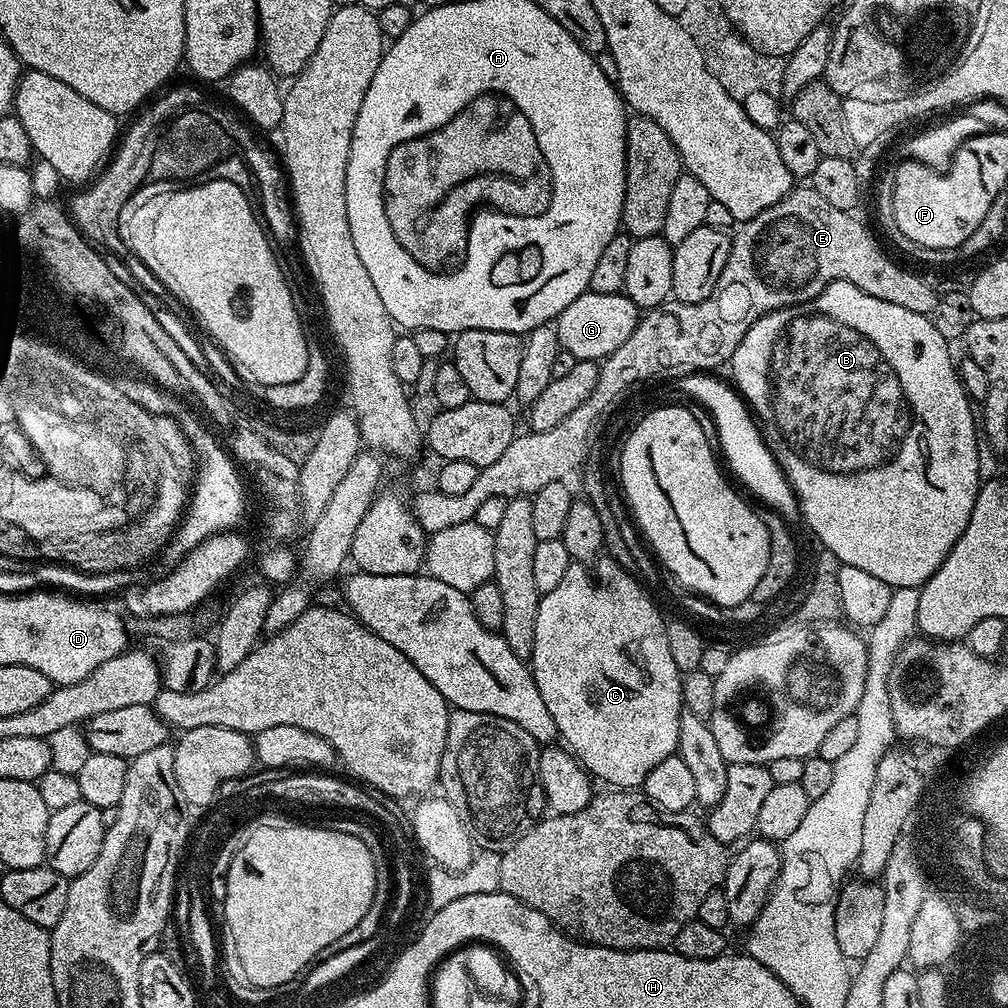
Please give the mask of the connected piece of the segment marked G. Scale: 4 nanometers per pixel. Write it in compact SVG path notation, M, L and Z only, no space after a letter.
M586 291L574 298L566 310L562 310L562 314L554 321L554 327L561 349L574 354L576 361L603 362L610 354L614 354L614 350L618 350L618 346L622 346L622 342L626 342L626 338L630 338L630 334L634 334L641 315L641 309L623 292L598 294Z

